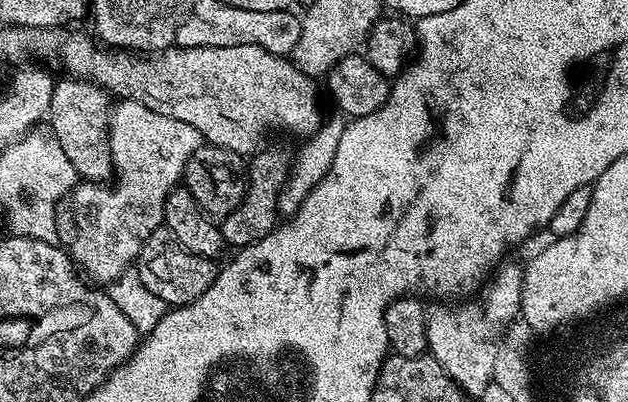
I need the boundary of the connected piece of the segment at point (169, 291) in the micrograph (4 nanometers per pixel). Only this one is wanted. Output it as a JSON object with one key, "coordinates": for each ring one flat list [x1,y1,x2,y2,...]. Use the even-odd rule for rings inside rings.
{"coordinates":[[159,229,151,232,141,249,141,255,137,258,135,269,139,280,159,300,163,300,166,307,186,306,192,302,199,302,204,294,209,293,211,284,217,278,218,263,212,258,195,256,175,240,173,233,167,229]]}

